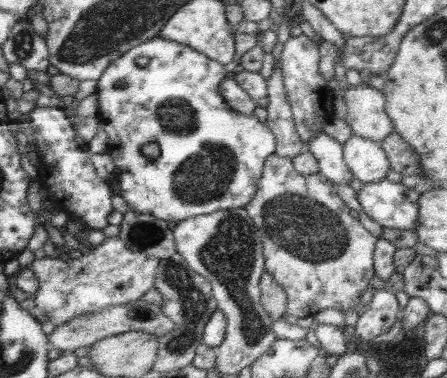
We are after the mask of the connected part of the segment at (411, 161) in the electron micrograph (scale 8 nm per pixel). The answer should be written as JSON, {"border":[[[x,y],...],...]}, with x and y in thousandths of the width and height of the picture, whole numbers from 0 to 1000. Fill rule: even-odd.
{"border":[[[877,349],[872,360],[850,376],[855,397],[868,415],[872,444],[899,466],[931,466],[942,476],[949,468],[949,442],[935,421],[935,405],[890,352]]]}

